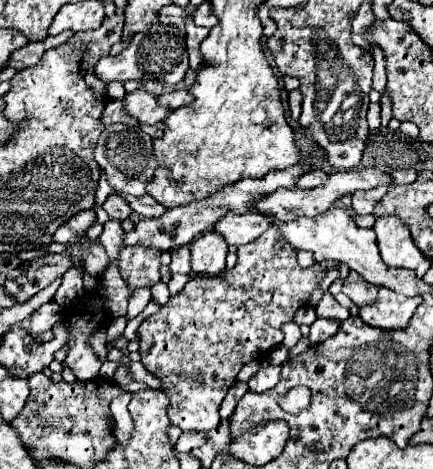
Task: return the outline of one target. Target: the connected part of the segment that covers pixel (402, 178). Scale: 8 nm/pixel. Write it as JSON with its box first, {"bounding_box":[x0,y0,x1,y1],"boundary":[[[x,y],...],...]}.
{"bounding_box":[387,168,417,186],"boundary":[[[409,168],[409,170],[389,170],[387,174],[393,176],[393,184],[389,184],[389,186],[395,186],[395,184],[411,184],[417,178],[417,170],[413,170],[413,168]]]}

